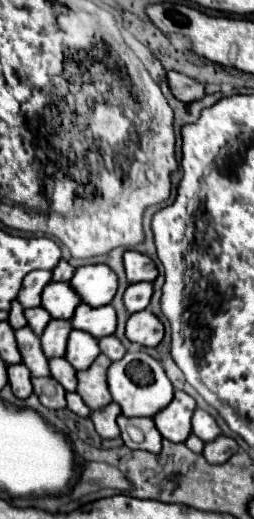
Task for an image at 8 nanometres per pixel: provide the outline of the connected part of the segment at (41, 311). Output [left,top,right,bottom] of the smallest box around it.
[25,306,51,336]

